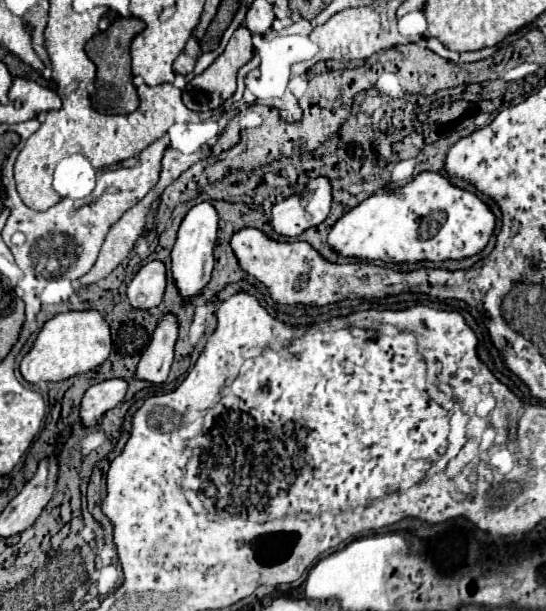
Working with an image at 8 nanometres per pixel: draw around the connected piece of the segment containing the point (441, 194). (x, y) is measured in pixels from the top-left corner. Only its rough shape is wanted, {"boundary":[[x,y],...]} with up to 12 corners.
{"boundary":[[442,173],[378,191],[328,245],[382,263],[478,255],[494,213]]}

